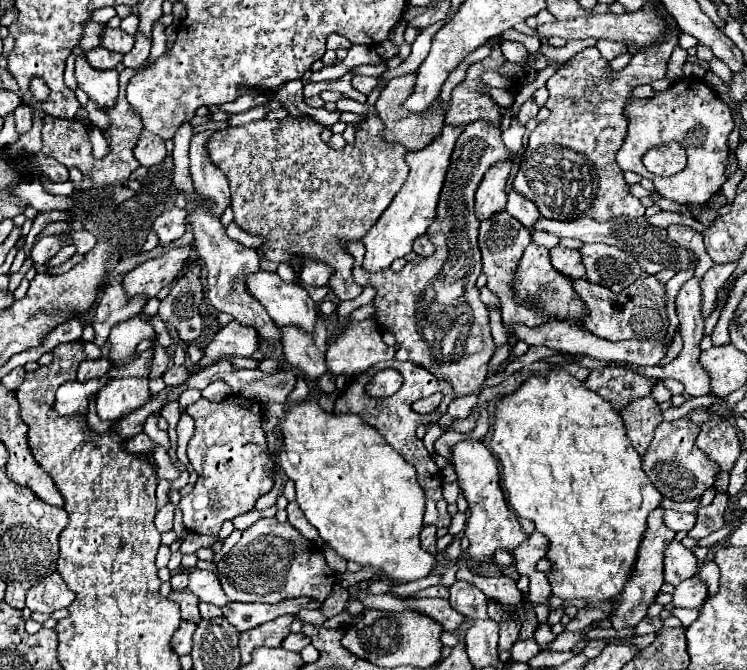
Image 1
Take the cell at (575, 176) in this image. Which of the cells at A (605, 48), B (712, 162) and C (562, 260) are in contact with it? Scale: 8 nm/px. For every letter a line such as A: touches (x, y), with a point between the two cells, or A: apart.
A: touches (600, 54)
B: touches (625, 135)
C: apart

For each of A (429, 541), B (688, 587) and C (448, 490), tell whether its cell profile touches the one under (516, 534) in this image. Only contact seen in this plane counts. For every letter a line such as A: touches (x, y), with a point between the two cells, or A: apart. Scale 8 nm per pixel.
A: apart
B: apart
C: touches (458, 485)

